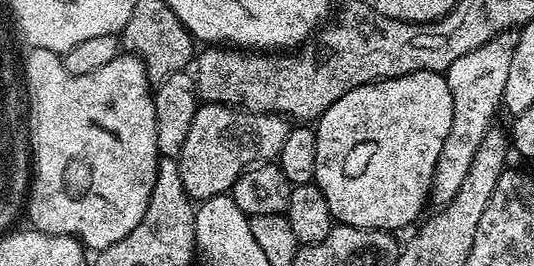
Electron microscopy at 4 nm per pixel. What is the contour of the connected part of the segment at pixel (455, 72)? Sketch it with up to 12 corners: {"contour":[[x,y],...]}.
{"contour":[[501,31],[444,73],[452,129],[429,202],[456,197],[502,107],[517,34]]}

